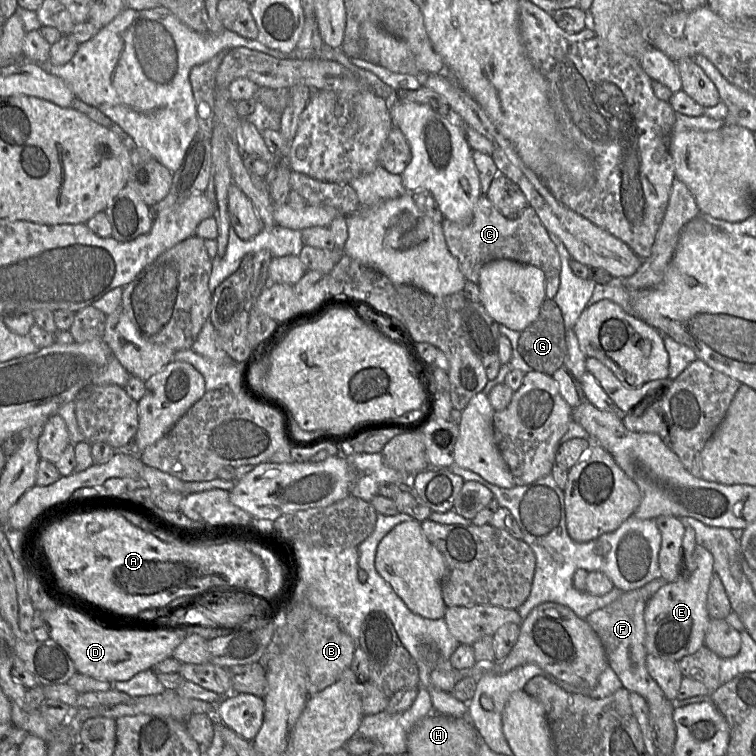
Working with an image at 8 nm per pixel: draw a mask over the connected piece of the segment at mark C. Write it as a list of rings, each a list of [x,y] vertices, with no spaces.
[[[481,195],[469,224],[458,224],[446,218],[441,223],[447,247],[458,260],[459,268],[468,281],[478,284],[483,266],[494,260],[509,259],[541,269],[545,275],[546,298],[556,296],[560,286],[560,257],[547,228],[532,207],[528,206],[516,219],[507,219],[486,195]]]

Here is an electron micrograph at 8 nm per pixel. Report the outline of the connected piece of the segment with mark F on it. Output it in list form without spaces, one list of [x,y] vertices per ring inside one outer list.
[[[641,588],[625,591],[608,606],[589,614],[585,620],[599,636],[608,666],[616,673],[623,687],[640,694],[651,704],[661,704],[666,698],[646,668],[648,653],[644,612],[650,598]]]

